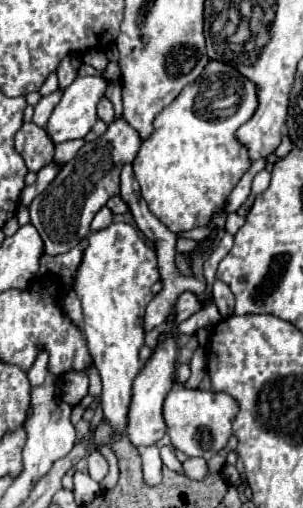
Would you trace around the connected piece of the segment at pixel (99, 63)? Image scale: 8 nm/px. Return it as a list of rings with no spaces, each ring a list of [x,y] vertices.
[[[91,49],[91,51],[87,51],[87,53],[83,55],[83,63],[87,63],[87,65],[95,67],[95,69],[99,71],[99,75],[103,75],[103,73],[105,73],[105,67],[107,67],[107,63],[109,63],[109,59],[105,57],[105,53],[103,53],[103,51]]]

